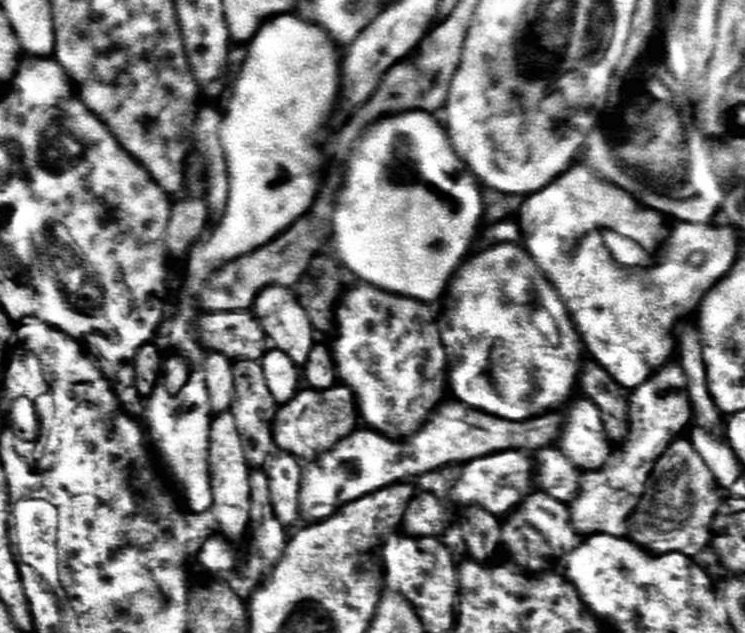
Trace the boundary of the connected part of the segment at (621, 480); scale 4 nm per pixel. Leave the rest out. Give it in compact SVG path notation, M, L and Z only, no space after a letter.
M672 367L662 368L642 386L634 389L632 398L630 397L632 425L628 428L628 441L625 442L624 449L617 456L615 453L604 467L589 471L579 481L579 492L570 504L570 524L584 538L629 535L632 515L653 483L652 471L655 470L660 455L675 442L676 436L687 430L688 423L693 423L687 376L679 367Z

